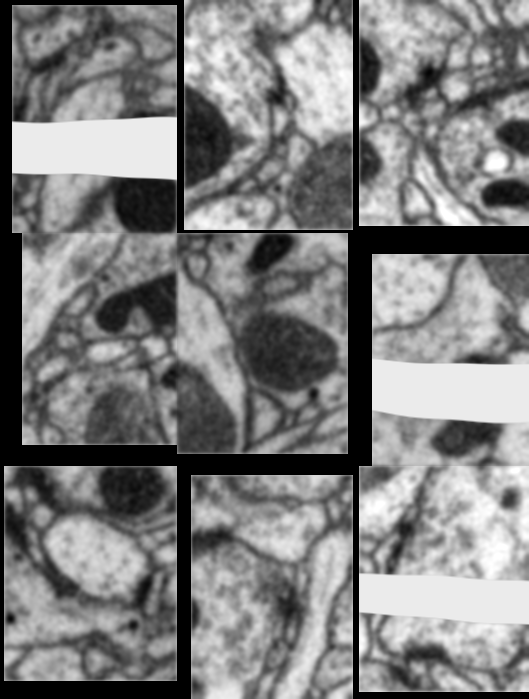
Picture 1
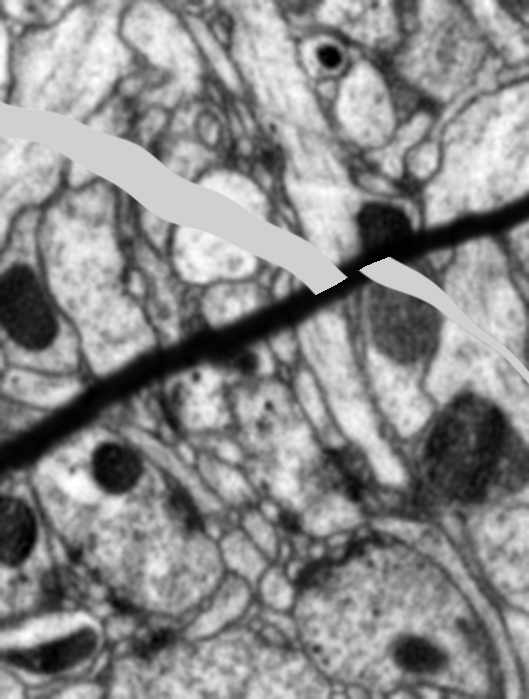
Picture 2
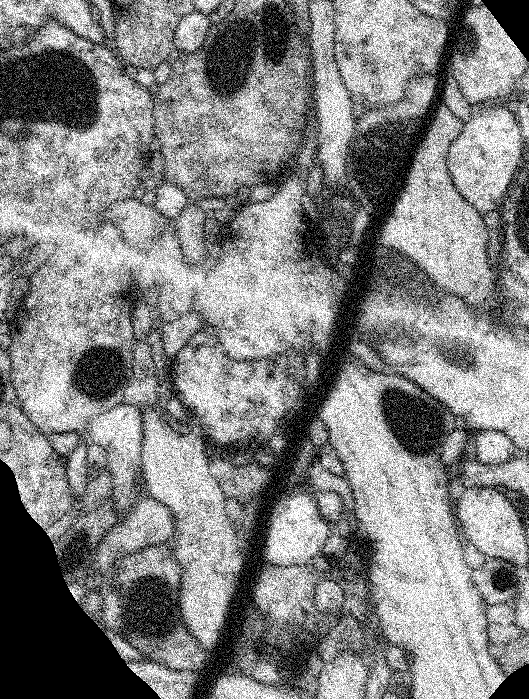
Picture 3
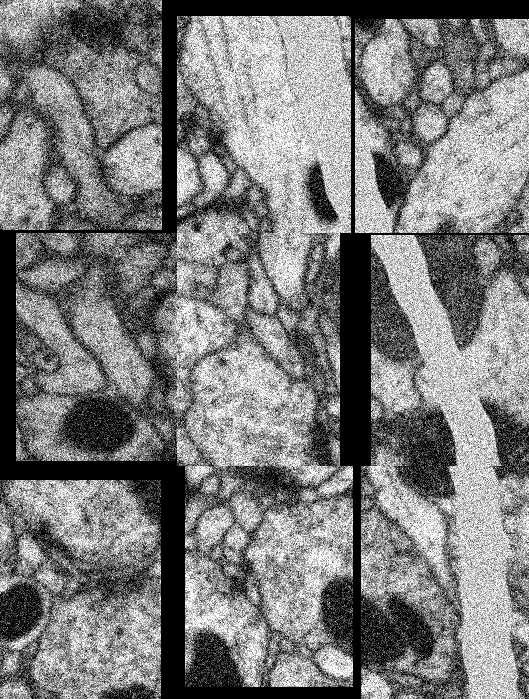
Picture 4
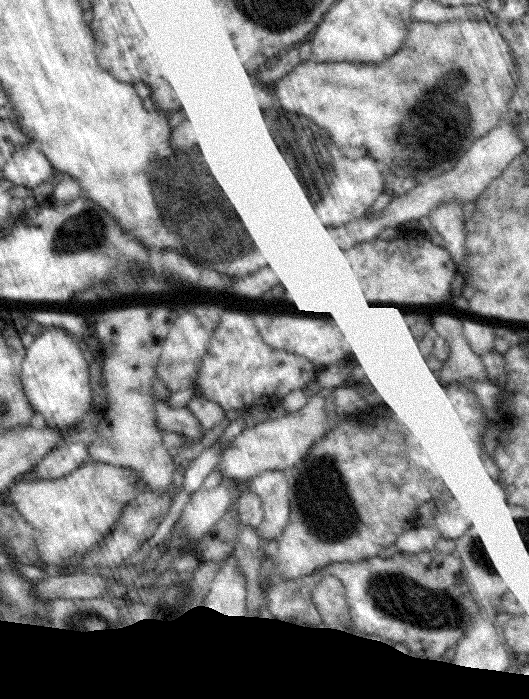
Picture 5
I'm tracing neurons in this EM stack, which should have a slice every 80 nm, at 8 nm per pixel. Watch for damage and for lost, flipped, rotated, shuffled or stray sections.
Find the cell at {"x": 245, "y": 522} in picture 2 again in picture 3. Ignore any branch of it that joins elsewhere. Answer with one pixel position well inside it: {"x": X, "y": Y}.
{"x": 190, "y": 222}

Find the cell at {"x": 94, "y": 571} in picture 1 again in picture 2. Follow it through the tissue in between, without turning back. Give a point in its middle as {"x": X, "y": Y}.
{"x": 208, "y": 244}

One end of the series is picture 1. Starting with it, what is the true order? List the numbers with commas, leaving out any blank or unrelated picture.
1, 5, 4, 3, 2

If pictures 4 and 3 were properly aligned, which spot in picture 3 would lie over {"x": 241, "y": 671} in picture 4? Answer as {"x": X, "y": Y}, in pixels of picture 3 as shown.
{"x": 102, "y": 85}

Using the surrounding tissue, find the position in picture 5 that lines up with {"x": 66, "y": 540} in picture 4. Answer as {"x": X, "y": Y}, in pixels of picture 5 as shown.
{"x": 422, "y": 500}

